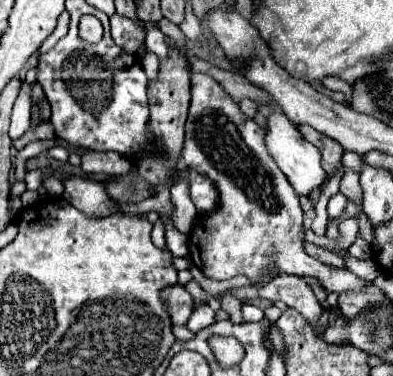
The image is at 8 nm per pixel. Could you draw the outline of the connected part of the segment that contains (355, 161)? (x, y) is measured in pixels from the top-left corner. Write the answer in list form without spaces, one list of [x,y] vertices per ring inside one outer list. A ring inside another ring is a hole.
[[[344,151],[344,155],[342,155],[342,165],[344,165],[346,169],[350,169],[350,171],[360,173],[360,169],[362,169],[362,157],[360,157],[358,153],[354,153],[354,151]]]

